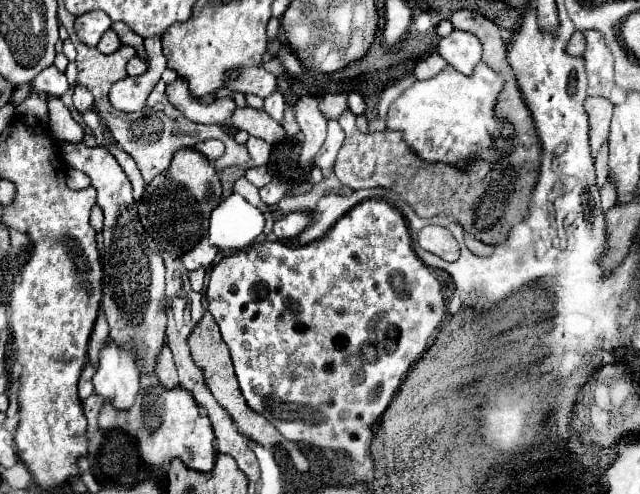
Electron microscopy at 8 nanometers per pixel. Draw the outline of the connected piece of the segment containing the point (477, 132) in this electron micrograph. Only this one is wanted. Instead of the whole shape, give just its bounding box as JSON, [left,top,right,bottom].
[387,63,513,169]

